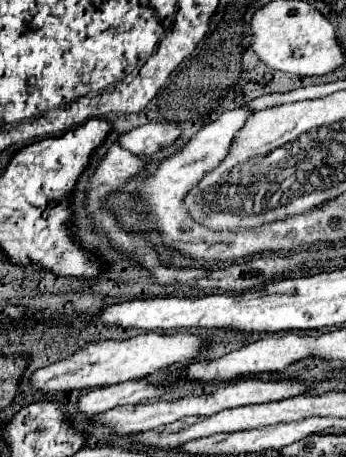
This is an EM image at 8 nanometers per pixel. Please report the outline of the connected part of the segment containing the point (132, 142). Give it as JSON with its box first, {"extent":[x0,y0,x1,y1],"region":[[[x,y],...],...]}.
{"extent":[119,124,181,156],"region":[[[145,124],[145,126],[139,126],[139,128],[131,130],[129,134],[121,136],[119,146],[133,154],[151,156],[151,154],[171,146],[173,142],[177,142],[179,136],[181,136],[181,130],[173,124]]]}

